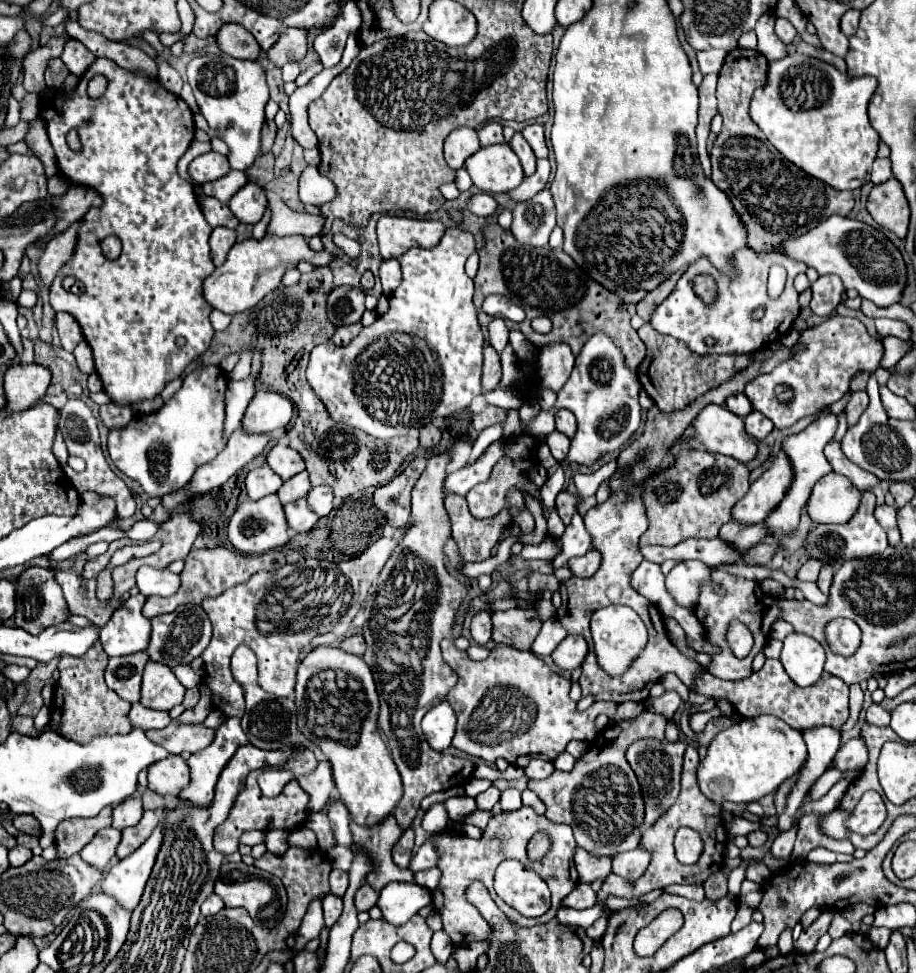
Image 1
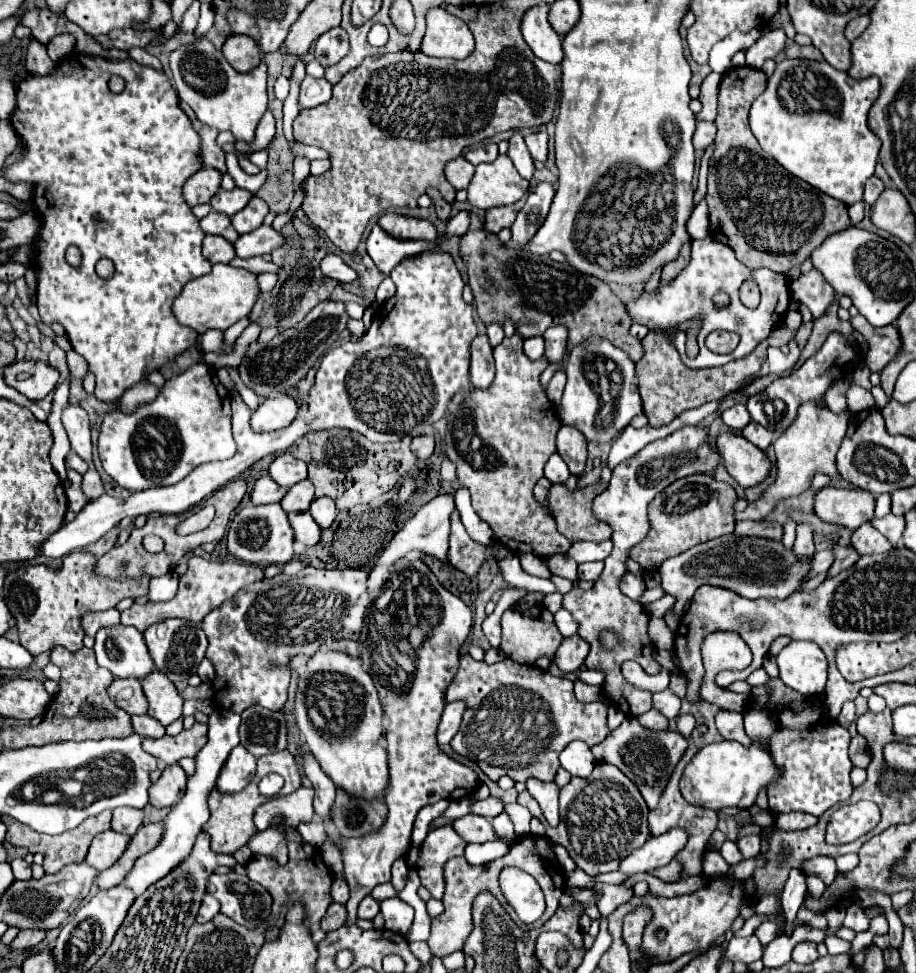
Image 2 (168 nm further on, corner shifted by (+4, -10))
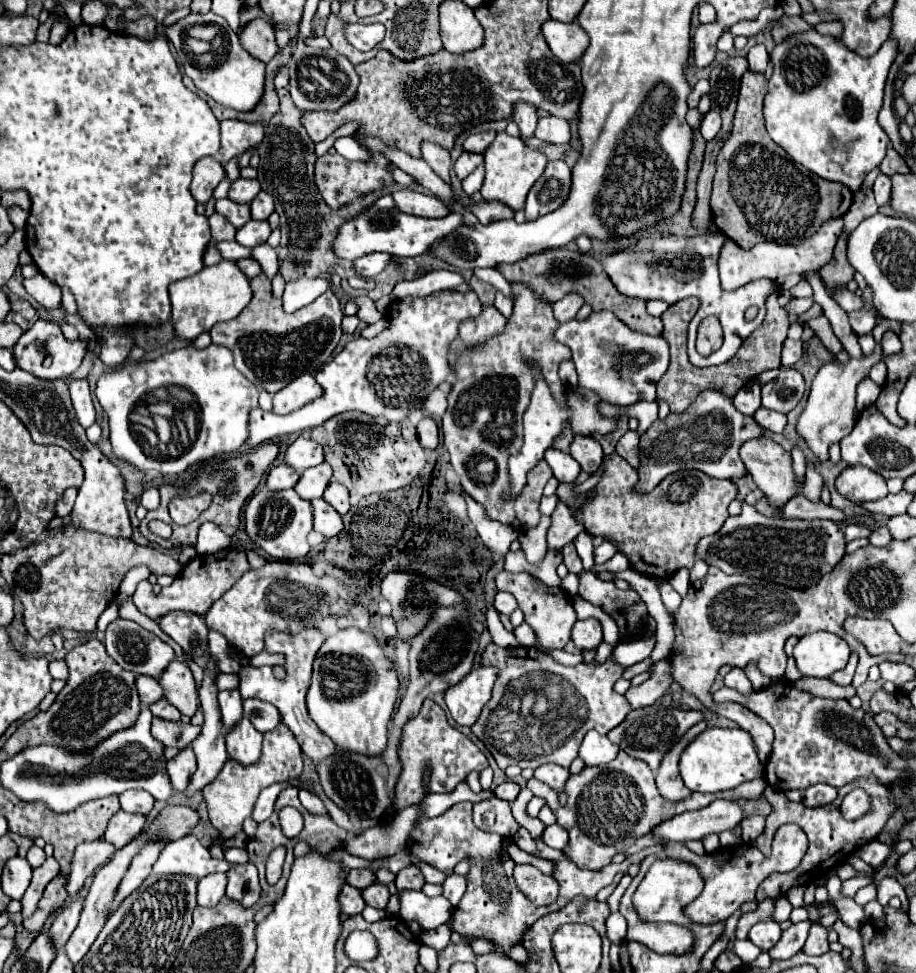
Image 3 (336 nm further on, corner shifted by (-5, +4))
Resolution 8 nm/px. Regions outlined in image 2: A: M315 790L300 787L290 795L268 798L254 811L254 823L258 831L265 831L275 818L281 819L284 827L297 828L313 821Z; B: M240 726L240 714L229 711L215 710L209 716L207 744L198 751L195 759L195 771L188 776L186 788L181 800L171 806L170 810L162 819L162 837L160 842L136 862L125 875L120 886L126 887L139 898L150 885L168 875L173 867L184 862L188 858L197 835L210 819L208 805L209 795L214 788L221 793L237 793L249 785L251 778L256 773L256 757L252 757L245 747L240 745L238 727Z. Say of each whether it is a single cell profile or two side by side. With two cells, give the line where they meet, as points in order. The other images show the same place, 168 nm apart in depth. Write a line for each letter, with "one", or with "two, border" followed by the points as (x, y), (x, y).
A: one
B: two, border (239, 745), (228, 755), (220, 768), (215, 782), (216, 787)

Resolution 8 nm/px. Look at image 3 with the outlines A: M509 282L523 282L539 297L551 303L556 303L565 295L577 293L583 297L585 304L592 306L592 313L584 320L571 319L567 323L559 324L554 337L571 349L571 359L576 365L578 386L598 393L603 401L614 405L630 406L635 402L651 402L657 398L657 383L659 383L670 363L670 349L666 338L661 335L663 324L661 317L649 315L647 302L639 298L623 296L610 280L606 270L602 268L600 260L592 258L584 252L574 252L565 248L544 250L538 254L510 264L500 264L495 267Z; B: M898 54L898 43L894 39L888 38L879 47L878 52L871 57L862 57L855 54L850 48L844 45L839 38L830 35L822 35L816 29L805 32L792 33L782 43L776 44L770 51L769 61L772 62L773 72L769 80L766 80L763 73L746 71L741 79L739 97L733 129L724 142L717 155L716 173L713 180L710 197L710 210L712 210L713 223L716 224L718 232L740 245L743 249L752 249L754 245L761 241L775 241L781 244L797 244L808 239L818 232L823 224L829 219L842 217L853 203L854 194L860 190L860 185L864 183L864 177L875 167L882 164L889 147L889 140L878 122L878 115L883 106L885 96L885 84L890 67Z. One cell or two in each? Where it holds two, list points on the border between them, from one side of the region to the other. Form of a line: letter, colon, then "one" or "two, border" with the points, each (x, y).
A: two, border (593, 311), (607, 309), (632, 329), (647, 334), (660, 334)
B: two, border (768, 80), (762, 105), (768, 135), (808, 170), (827, 180), (841, 182), (853, 194)

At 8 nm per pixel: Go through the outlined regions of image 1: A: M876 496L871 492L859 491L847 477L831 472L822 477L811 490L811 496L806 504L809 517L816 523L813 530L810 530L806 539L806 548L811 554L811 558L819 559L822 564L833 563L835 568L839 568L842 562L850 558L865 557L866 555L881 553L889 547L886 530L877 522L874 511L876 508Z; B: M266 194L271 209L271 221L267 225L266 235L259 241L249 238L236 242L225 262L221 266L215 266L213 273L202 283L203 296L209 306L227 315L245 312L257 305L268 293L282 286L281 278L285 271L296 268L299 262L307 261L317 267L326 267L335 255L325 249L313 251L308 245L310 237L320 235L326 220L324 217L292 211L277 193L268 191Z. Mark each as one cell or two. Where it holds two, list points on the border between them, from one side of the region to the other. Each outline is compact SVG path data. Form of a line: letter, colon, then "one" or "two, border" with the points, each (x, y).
A: two, border (865, 493), (860, 498), (857, 510), (848, 521), (843, 523), (816, 524)
B: two, border (266, 235), (301, 235), (307, 240)

